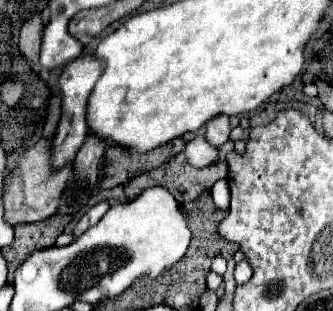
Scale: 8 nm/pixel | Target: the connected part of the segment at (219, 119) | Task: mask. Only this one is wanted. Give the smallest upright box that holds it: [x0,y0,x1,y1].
[206,116,230,148]

